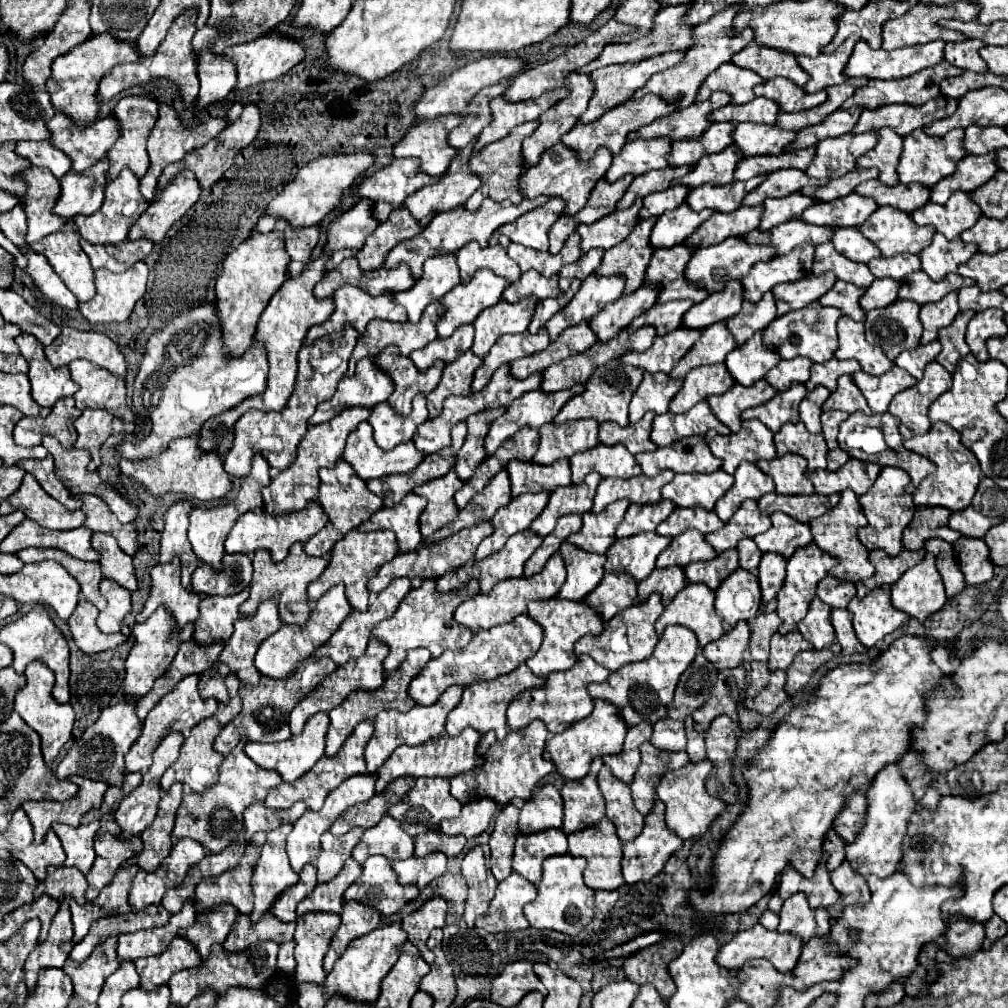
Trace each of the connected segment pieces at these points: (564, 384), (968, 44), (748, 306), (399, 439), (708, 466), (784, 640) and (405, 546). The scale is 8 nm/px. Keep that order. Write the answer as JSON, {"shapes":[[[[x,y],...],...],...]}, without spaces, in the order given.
{"shapes":[[[[645,327],[641,331],[635,331],[633,335],[629,335],[627,331],[621,331],[621,335],[617,335],[609,343],[595,343],[595,351],[591,347],[589,351],[577,355],[575,359],[565,359],[565,363],[557,363],[557,367],[549,367],[549,371],[543,371],[543,381],[541,381],[541,387],[539,389],[543,393],[553,393],[553,391],[561,391],[561,389],[571,389],[575,383],[585,383],[593,375],[595,367],[603,367],[603,365],[609,363],[609,359],[617,359],[617,357],[629,353],[631,349],[645,351],[653,343],[653,339],[655,339],[653,327]]],[[[965,39],[959,43],[945,43],[943,57],[951,65],[963,69],[963,71],[973,71],[973,73],[987,73],[985,61],[977,55],[977,51],[983,47],[981,41],[977,39]]],[[[769,291],[763,295],[759,303],[743,303],[743,309],[735,317],[727,319],[727,327],[735,337],[737,345],[743,345],[759,329],[765,329],[775,317],[777,317],[777,311],[773,303],[773,295]]],[[[417,395],[413,399],[413,411],[407,417],[393,415],[393,409],[389,407],[389,403],[381,403],[373,407],[367,421],[371,423],[373,439],[381,449],[393,449],[399,443],[407,443],[411,441],[417,427],[427,421],[425,395]]],[[[689,437],[681,439],[669,447],[661,447],[653,453],[641,453],[635,455],[635,461],[639,463],[643,475],[655,477],[657,473],[669,469],[673,473],[715,473],[721,463],[713,459],[709,447],[705,447],[703,437]]],[[[789,631],[787,635],[775,633],[771,639],[771,655],[769,655],[769,669],[789,669],[795,655],[801,651],[809,651],[811,643],[807,643],[799,631]]],[[[409,493],[403,497],[403,501],[395,507],[383,507],[377,513],[371,515],[371,519],[363,525],[359,525],[359,531],[393,531],[397,537],[399,553],[409,553],[415,551],[421,543],[421,533],[419,533],[419,515],[425,507],[425,499],[419,495]]]]}

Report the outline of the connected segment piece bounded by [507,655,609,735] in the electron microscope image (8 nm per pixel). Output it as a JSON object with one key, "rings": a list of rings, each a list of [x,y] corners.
{"rings":[[[579,657],[579,661],[565,673],[553,673],[545,681],[545,685],[539,691],[527,691],[525,695],[517,697],[509,709],[507,709],[507,727],[511,731],[523,731],[531,721],[539,719],[545,723],[549,733],[557,735],[563,733],[573,723],[585,719],[593,711],[593,699],[587,693],[589,683],[601,683],[605,677],[609,677],[609,671],[605,671],[601,665],[595,663],[591,657]]]}

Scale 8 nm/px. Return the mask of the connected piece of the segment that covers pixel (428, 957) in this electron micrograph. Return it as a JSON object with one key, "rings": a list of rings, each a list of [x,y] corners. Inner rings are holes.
{"rings":[[[433,897],[429,901],[425,901],[425,905],[421,909],[403,917],[403,921],[401,921],[401,927],[407,933],[409,943],[413,943],[421,951],[423,959],[429,965],[433,965],[435,955],[427,947],[427,937],[433,929],[445,925],[445,915],[447,915],[447,901],[443,897]]]}

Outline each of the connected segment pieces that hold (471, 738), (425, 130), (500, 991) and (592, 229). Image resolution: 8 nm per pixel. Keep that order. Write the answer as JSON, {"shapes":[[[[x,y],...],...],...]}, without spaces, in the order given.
{"shapes":[[[[465,729],[457,737],[443,735],[443,739],[435,739],[433,743],[415,745],[415,747],[401,745],[393,751],[393,755],[385,761],[385,765],[379,767],[375,793],[383,793],[387,785],[399,777],[415,777],[415,779],[417,777],[445,777],[449,779],[449,777],[455,777],[457,773],[465,773],[477,765],[477,753],[475,753],[477,743],[479,743],[479,733],[475,733],[473,729]]],[[[441,115],[427,123],[413,125],[407,135],[397,143],[393,155],[401,157],[417,157],[421,159],[419,171],[431,177],[443,175],[447,171],[449,161],[457,153],[447,143],[447,135],[453,127],[461,123],[461,115]]],[[[519,959],[519,961],[507,963],[503,973],[495,977],[489,999],[499,1005],[513,1007],[529,991],[539,991],[545,995],[543,983],[533,973],[533,963],[527,959]]],[[[635,199],[635,203],[629,209],[613,211],[611,215],[605,215],[591,225],[581,223],[577,227],[577,233],[581,237],[581,255],[585,255],[593,247],[607,251],[621,243],[621,239],[625,239],[625,235],[629,235],[629,231],[635,227],[641,207],[641,199]]]]}

